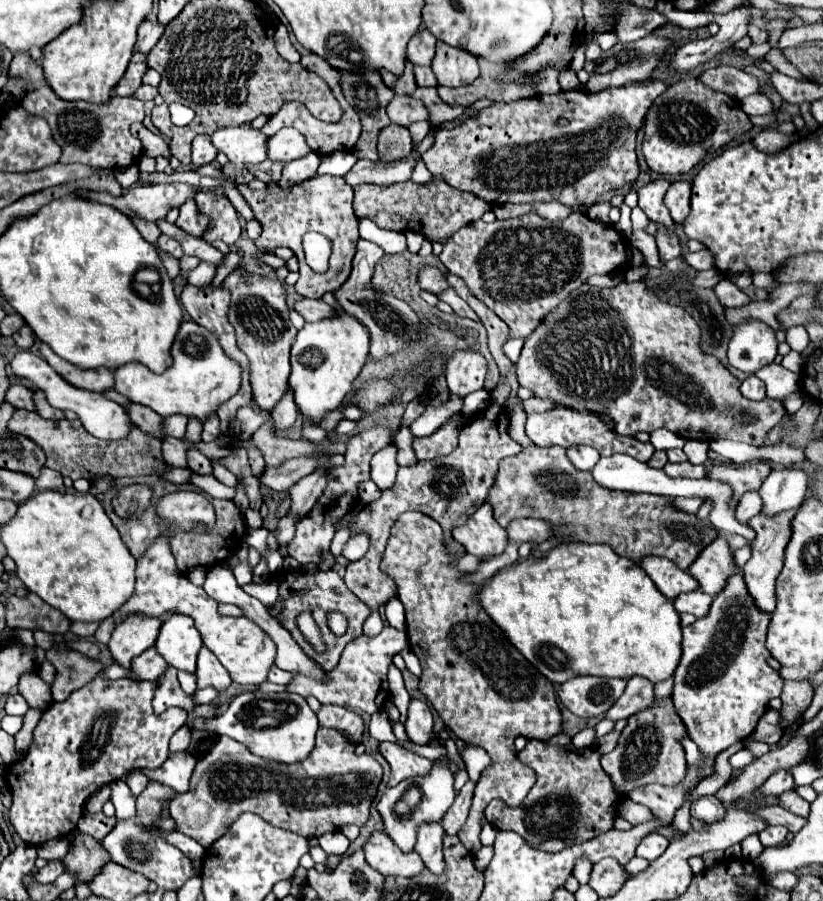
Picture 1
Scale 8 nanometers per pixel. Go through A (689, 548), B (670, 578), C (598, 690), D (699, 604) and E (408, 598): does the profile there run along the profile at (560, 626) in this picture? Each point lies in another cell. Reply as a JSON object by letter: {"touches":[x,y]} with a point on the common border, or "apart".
{"A":{"touches":[604,543]},"B":{"touches":[654,583]},"C":{"touches":[593,676]},"D":{"touches":[675,607]},"E":{"touches":[508,638]}}

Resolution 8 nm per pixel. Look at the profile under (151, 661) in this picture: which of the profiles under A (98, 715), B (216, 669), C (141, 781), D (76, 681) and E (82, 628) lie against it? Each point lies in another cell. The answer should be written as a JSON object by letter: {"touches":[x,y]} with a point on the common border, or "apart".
{"A":{"touches":[141,681]},"B":"apart","C":"apart","D":"apart","E":"apart"}

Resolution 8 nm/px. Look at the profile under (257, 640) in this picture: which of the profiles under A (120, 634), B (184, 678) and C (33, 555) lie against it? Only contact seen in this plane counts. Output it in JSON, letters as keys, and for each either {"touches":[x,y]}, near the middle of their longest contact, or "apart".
{"A":{"touches":[140,613]},"B":"apart","C":{"touches":[133,591]}}

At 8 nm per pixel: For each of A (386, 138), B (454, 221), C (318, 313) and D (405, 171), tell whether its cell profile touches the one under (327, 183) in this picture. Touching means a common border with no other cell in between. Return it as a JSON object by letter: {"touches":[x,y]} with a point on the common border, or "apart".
{"A":"apart","B":{"touches":[353,205]},"C":{"touches":[312,297]},"D":{"touches":[347,183]}}

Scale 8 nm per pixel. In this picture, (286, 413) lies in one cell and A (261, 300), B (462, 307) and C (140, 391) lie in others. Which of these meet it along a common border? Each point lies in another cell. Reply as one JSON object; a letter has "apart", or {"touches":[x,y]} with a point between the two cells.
{"A":{"touches":[280,400]},"B":"apart","C":"apart"}

